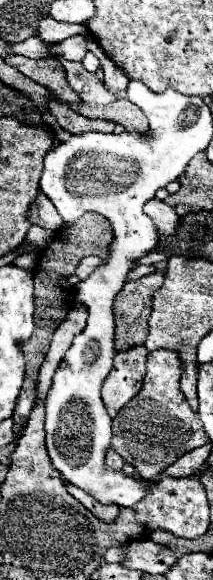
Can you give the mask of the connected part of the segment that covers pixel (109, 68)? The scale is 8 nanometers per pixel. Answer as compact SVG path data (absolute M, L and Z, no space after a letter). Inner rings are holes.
M88 40L88 50L92 50L92 54L100 60L102 70L104 71L104 84L106 84L106 88L112 90L112 92L124 92L128 82L130 82L130 78L102 52L100 46L96 46L94 40Z

